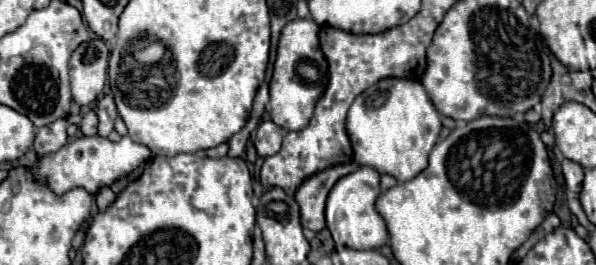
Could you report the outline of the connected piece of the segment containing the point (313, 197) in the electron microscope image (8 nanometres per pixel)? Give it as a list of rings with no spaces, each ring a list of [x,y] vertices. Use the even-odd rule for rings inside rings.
[[[352,161],[352,163],[346,163],[346,165],[328,167],[320,173],[314,173],[308,179],[304,179],[304,183],[298,187],[298,191],[294,195],[294,199],[300,205],[300,217],[302,217],[302,227],[304,229],[310,229],[310,231],[318,233],[326,227],[324,203],[326,203],[326,197],[328,197],[330,189],[334,187],[334,183],[340,177],[356,171],[358,167],[360,165],[356,161]]]

